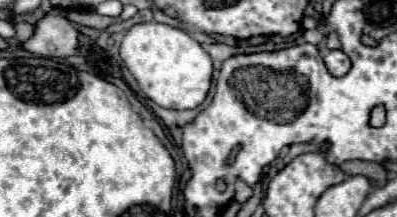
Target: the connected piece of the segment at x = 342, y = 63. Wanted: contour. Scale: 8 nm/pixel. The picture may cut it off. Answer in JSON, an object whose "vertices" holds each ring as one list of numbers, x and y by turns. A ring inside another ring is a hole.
{"vertices":[[321,48,321,54,323,54,323,60,325,60,325,64,327,64,327,68,329,68,329,72,333,76,343,76,351,68,349,56,343,50,327,50,327,48]]}

